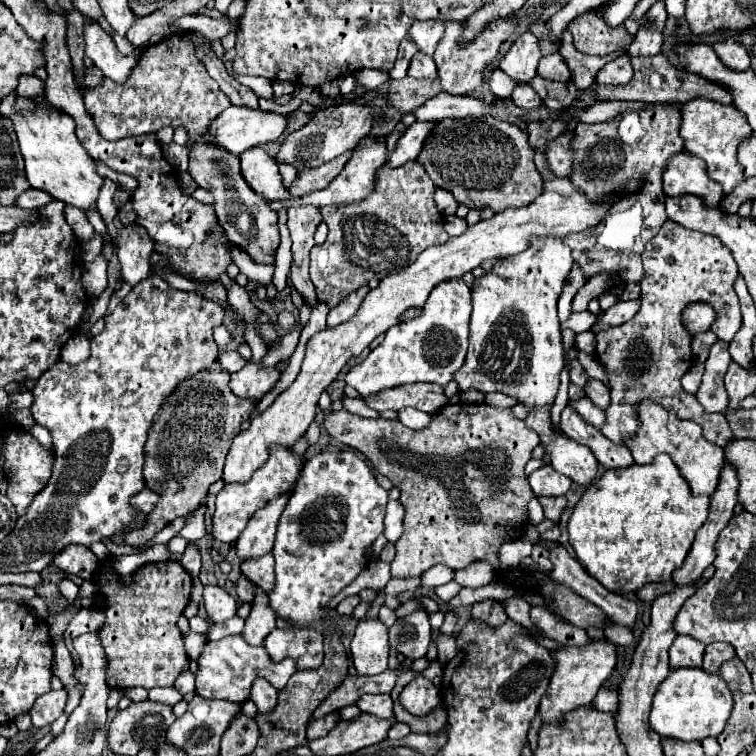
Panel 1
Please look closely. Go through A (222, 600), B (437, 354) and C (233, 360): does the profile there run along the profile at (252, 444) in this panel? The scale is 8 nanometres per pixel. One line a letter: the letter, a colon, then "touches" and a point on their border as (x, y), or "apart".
A: apart
B: touches (437, 284)
C: apart

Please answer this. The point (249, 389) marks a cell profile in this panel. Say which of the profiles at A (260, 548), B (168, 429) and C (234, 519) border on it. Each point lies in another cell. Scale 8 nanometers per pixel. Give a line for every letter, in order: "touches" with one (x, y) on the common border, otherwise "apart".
A: apart
B: touches (235, 393)
C: apart

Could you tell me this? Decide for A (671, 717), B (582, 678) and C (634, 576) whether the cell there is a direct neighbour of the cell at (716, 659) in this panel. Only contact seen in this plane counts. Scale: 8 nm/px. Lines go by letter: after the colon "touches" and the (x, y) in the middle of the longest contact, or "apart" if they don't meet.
A: touches (707, 671)
B: apart
C: apart

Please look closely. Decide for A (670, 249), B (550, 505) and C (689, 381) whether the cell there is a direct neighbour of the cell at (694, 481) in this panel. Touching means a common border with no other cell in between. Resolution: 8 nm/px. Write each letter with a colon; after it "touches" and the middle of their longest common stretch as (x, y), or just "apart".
A: touches (676, 416)
B: apart
C: apart

